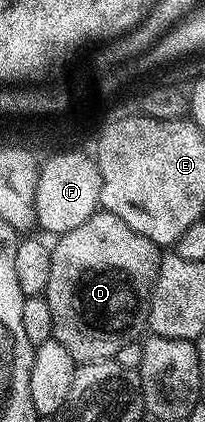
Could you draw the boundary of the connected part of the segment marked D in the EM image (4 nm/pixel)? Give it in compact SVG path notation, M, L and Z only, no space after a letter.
M104 208L52 243L51 276L43 297L51 308L53 338L71 352L74 362L116 359L123 344L136 342L146 333L149 301L162 257L147 236Z

